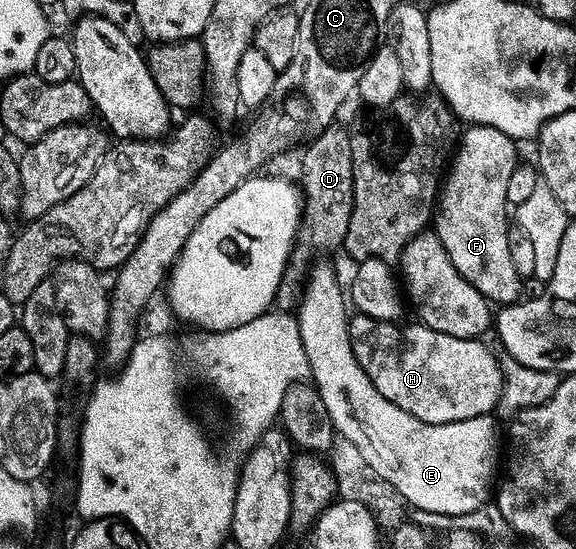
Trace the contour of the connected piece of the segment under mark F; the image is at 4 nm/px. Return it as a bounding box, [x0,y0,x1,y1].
[436,126,524,308]

